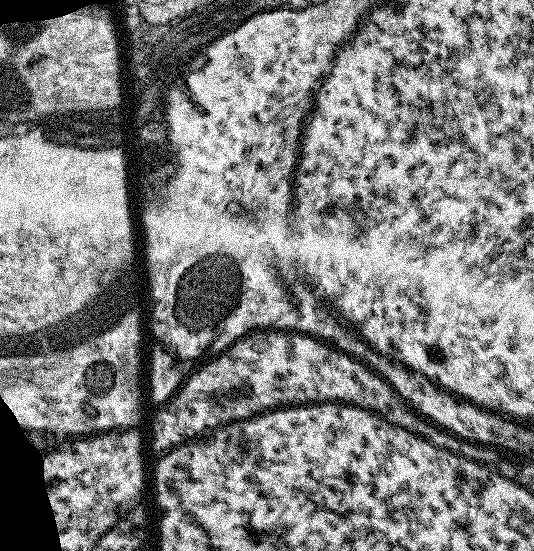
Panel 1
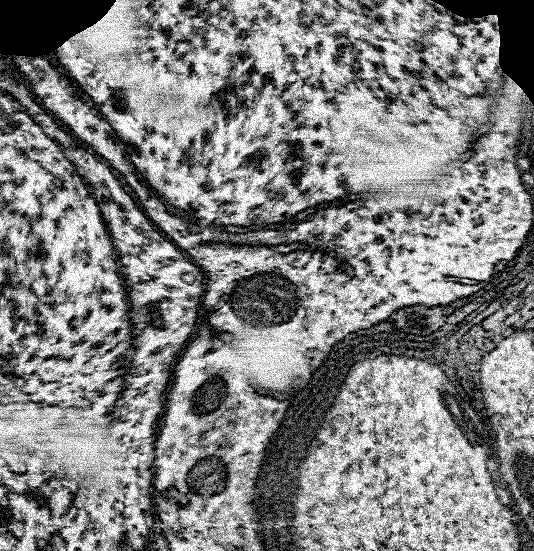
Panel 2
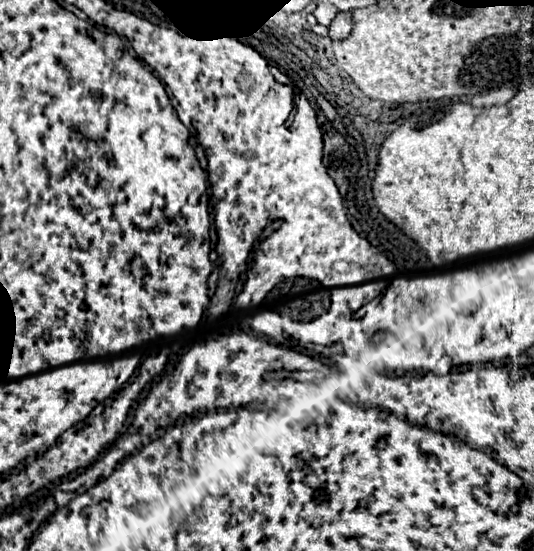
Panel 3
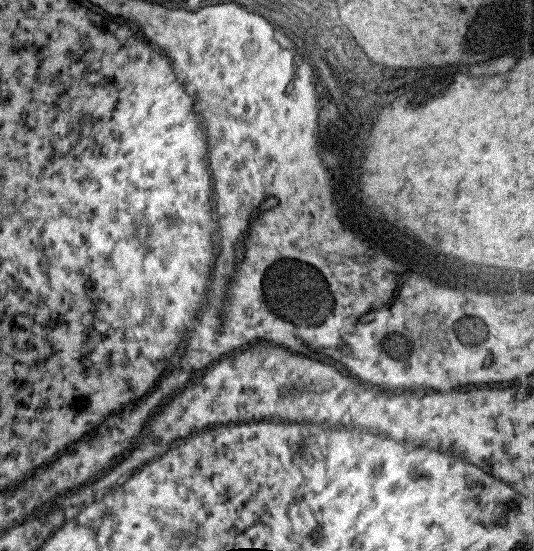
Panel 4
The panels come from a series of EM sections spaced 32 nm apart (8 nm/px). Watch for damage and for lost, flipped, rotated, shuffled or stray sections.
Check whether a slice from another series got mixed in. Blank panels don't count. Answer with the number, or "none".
none

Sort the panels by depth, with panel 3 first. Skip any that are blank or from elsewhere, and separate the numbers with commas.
3, 4, 1, 2

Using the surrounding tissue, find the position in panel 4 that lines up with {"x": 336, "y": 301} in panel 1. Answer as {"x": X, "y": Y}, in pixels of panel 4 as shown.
{"x": 174, "y": 335}

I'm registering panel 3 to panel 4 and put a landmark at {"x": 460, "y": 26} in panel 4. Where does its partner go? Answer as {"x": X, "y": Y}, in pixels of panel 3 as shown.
{"x": 457, "y": 60}

